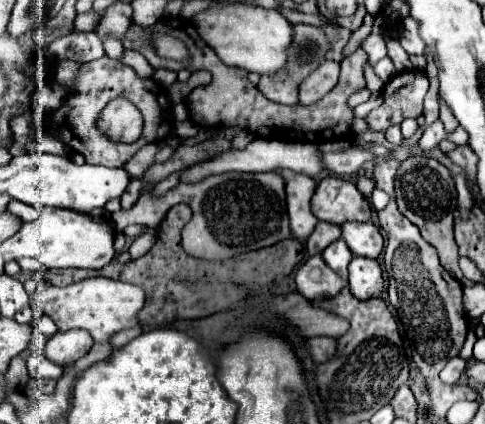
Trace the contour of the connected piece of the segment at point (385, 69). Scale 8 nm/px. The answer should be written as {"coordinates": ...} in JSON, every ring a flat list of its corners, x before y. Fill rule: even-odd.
{"coordinates":[[382,58,376,64,372,64,374,72,385,82,389,81,396,73,396,68,390,58]]}

